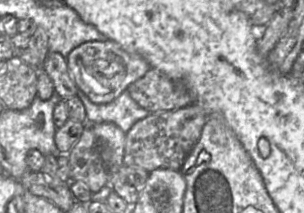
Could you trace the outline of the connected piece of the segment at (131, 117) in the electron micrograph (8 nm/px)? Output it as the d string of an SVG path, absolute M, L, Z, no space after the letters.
M81 90L78 97L86 109L88 124L108 122L116 124L125 134L139 120L150 112L142 108L125 90L119 97L107 104L95 104Z

